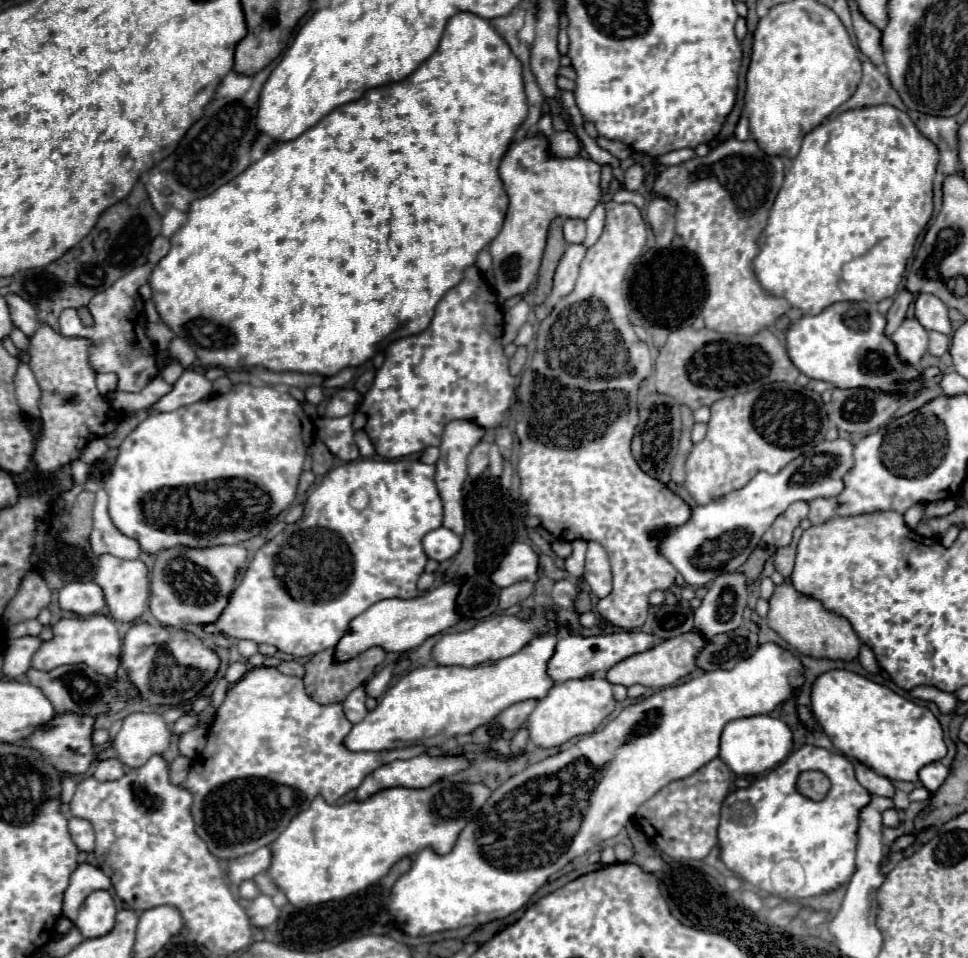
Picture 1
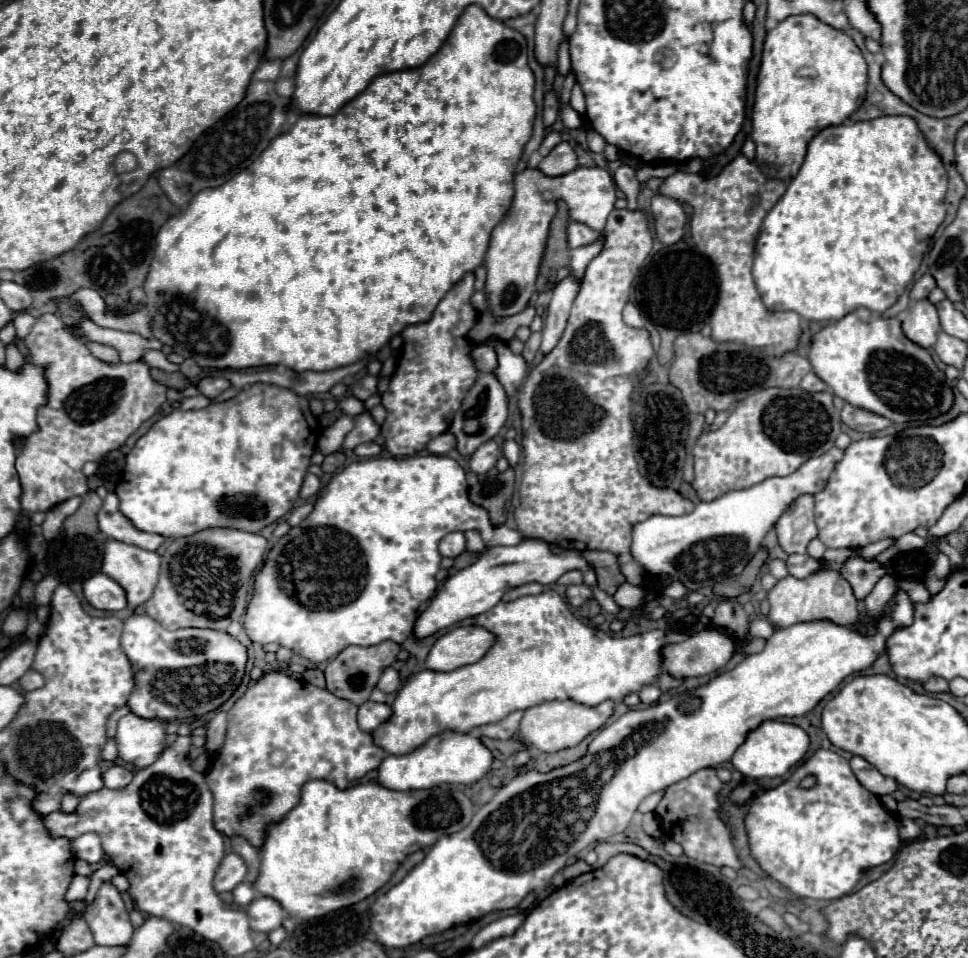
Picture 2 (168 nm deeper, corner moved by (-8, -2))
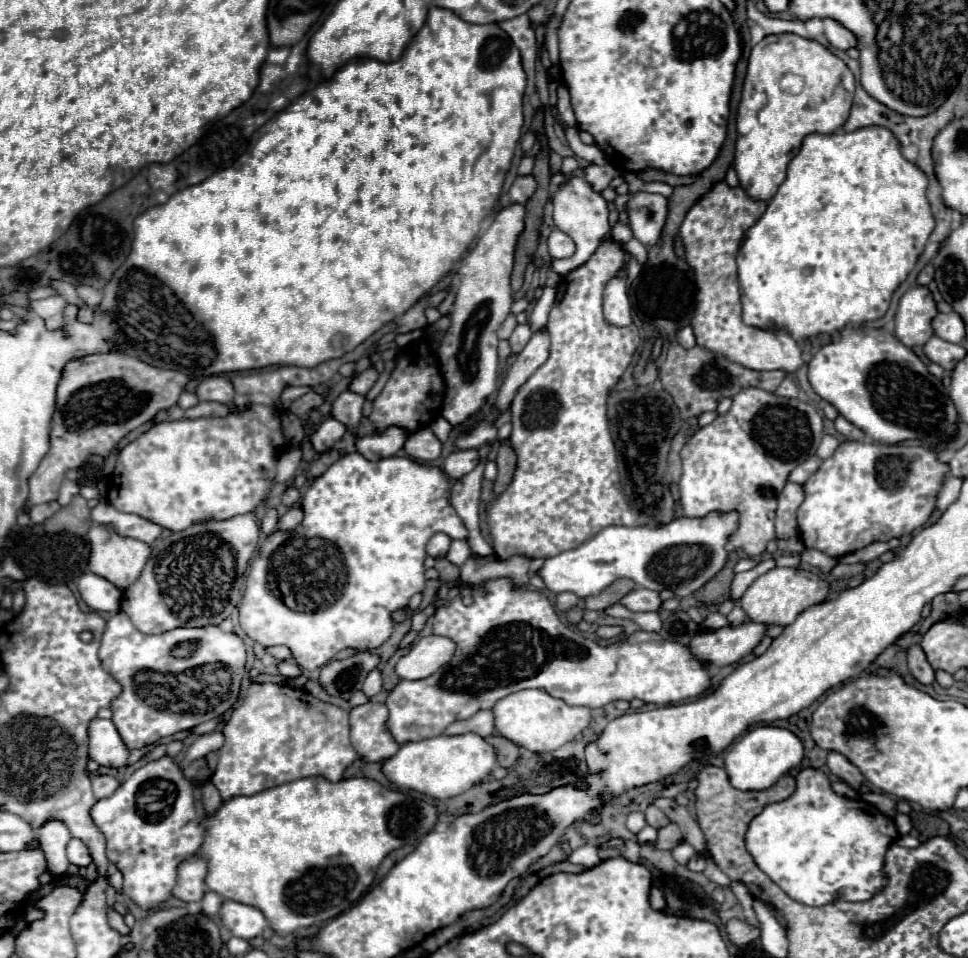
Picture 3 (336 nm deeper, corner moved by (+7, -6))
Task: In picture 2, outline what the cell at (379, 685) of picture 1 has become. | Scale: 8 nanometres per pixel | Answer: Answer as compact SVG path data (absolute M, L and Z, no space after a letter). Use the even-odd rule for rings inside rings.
M390 666L384 670L382 678L378 680L378 688L384 692L384 694L390 694L390 692L396 692L400 686L400 678L398 678L398 672Z

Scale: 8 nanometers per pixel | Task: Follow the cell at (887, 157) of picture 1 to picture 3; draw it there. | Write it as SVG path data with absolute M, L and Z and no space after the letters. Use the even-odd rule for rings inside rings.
M861 128L857 132L835 132L835 134L809 134L803 140L803 146L799 154L789 162L787 166L787 178L779 186L773 200L767 204L765 214L759 218L759 222L749 228L745 234L745 242L741 246L741 256L737 258L739 266L739 288L741 288L741 304L743 304L743 322L753 328L769 330L785 330L795 340L805 340L809 336L817 334L833 334L841 332L847 326L861 326L865 322L879 320L885 316L891 304L891 296L895 288L907 278L907 274L915 268L917 258L921 256L925 242L935 228L933 214L929 210L929 202L925 196L927 190L927 176L909 160L903 158L901 146L897 144L897 138L887 128Z

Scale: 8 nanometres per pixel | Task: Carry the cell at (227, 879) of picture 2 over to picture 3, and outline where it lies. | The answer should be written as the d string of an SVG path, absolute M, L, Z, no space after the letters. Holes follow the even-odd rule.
M189 858L177 866L177 884L173 896L183 902L199 902L203 898L203 880L205 880L205 860Z

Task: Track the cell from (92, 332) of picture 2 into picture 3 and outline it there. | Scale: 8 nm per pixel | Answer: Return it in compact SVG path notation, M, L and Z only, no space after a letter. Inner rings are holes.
M49 296L43 300L31 300L29 308L33 314L41 316L49 328L59 328L61 326L61 312L65 308L65 298L63 296Z

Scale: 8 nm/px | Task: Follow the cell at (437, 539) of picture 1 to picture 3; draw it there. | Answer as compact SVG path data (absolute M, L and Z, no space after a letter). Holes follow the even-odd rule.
M435 534L429 542L427 542L427 554L431 558L439 558L439 556L445 556L447 550L451 546L451 538L447 534Z

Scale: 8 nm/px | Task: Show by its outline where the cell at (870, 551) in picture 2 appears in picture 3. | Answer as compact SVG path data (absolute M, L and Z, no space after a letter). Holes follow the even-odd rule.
M773 568L759 576L741 596L739 604L745 610L745 614L753 622L763 622L763 624L781 624L787 626L791 624L809 604L817 604L825 600L825 596L831 596L831 588L825 578L811 574L803 568Z

